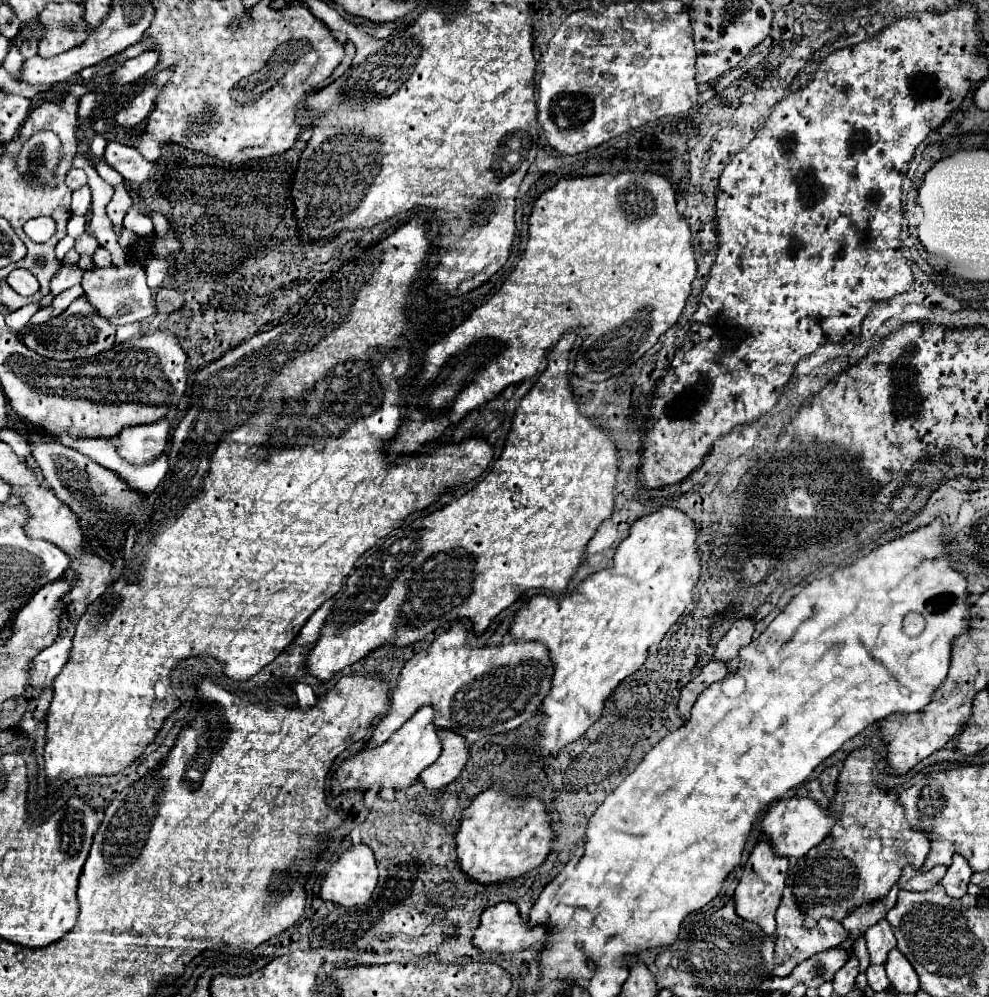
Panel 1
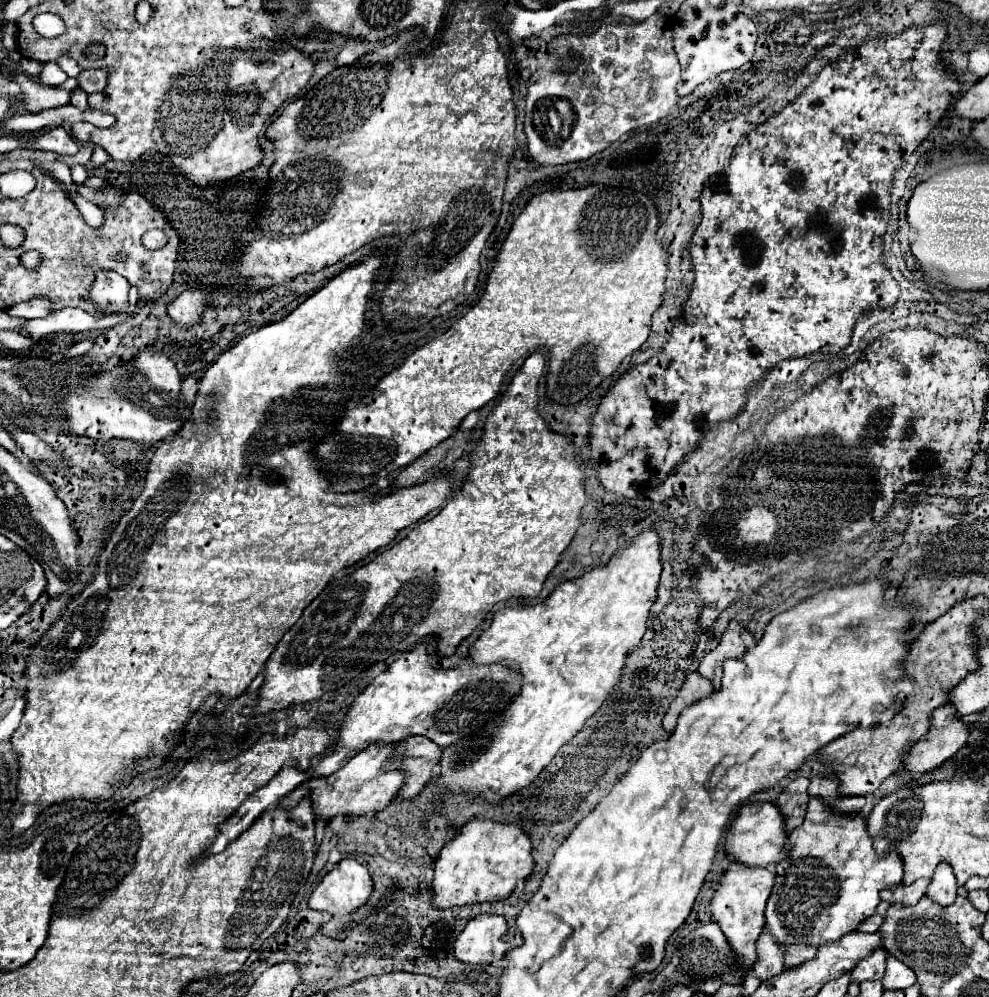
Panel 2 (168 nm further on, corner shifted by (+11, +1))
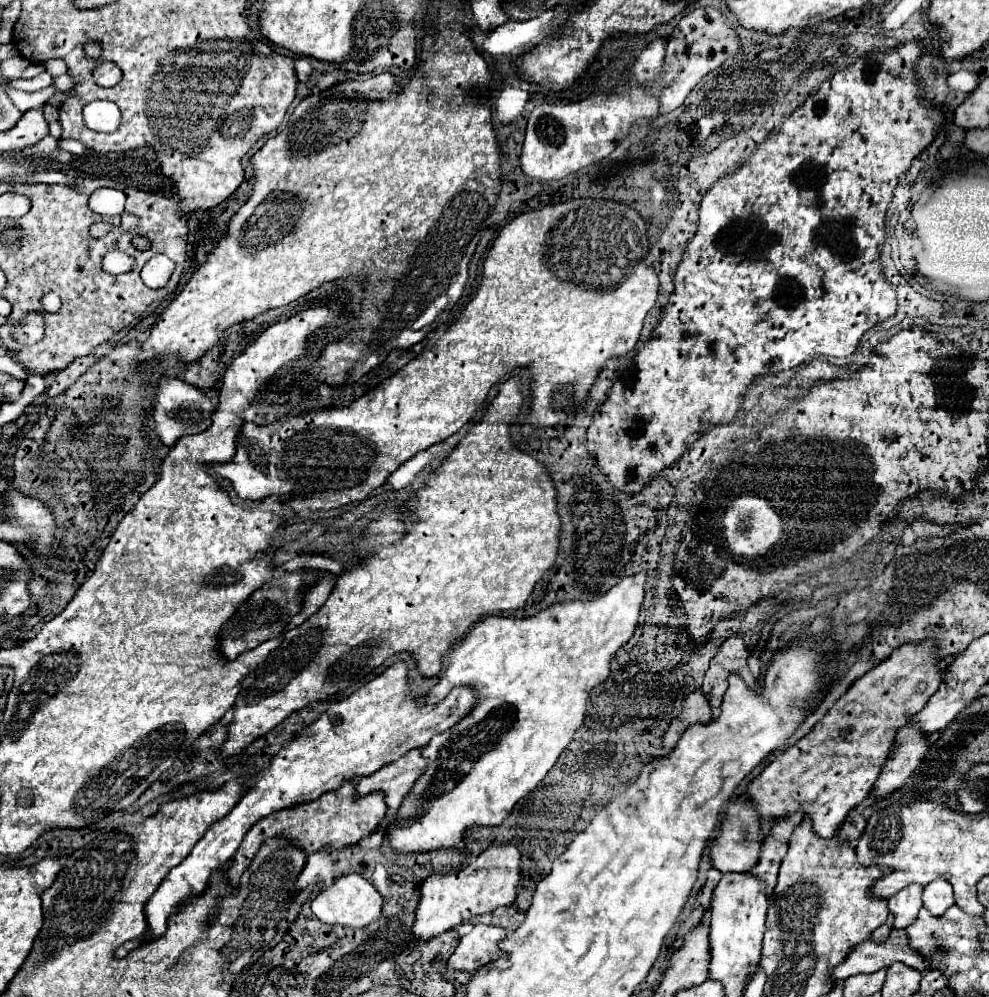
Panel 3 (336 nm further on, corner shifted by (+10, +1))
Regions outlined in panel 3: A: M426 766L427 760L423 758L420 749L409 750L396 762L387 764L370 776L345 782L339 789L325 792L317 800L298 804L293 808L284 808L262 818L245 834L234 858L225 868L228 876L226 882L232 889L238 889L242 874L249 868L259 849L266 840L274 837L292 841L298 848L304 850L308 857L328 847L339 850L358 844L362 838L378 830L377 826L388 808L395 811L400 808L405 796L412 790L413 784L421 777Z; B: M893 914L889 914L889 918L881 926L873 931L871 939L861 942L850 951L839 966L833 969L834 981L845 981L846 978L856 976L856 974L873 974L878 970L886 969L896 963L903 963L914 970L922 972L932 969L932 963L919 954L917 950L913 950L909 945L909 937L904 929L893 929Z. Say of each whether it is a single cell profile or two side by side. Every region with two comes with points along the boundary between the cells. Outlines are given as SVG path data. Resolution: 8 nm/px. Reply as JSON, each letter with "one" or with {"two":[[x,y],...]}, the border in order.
{"A":{"two":[[356,781],[353,790],[358,796],[378,791],[388,807]]},"B":{"two":[[892,928],[884,941],[876,942],[871,939]]}}

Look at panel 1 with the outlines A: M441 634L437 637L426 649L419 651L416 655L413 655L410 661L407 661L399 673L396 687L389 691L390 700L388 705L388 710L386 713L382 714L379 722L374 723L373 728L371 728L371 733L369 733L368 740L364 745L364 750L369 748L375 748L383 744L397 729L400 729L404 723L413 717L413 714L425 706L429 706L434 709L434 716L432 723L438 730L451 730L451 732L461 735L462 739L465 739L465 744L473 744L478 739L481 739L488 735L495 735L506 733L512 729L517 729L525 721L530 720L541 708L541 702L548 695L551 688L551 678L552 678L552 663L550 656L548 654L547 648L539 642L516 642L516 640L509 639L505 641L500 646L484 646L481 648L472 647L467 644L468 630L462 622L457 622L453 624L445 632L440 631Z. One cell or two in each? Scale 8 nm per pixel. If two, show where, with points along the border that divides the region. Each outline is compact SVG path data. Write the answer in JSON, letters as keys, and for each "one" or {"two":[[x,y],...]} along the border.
{"A":"one"}

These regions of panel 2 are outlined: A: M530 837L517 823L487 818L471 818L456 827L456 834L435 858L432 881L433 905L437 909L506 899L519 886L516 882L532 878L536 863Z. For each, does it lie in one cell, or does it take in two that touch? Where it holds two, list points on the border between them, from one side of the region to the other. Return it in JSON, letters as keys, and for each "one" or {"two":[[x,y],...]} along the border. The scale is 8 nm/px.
{"A":"one"}

